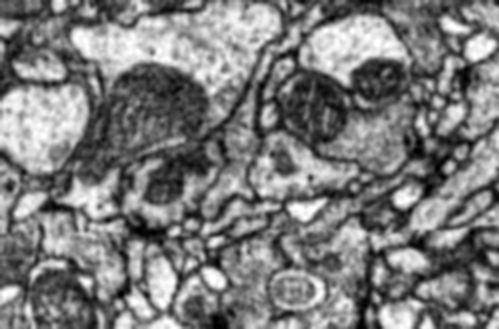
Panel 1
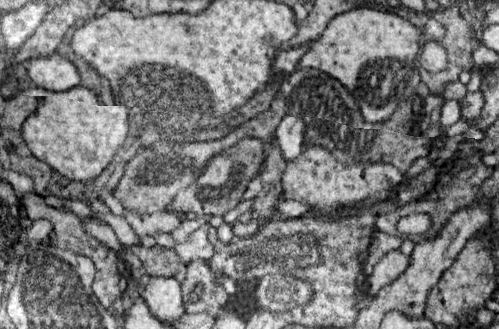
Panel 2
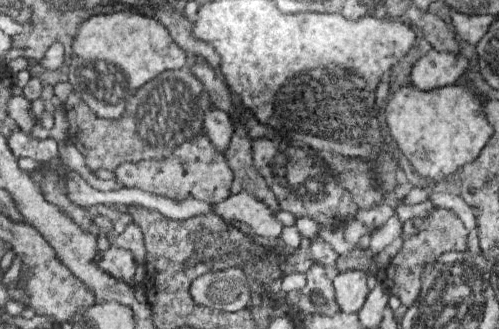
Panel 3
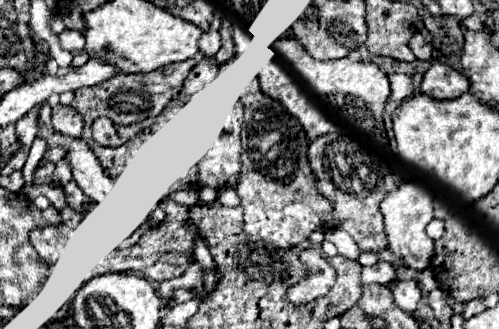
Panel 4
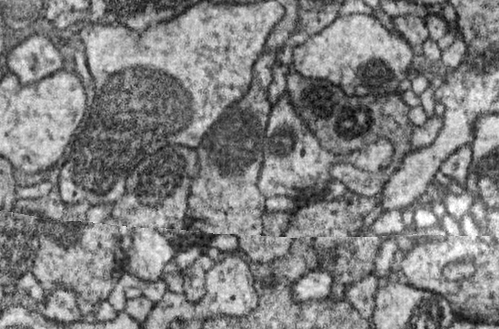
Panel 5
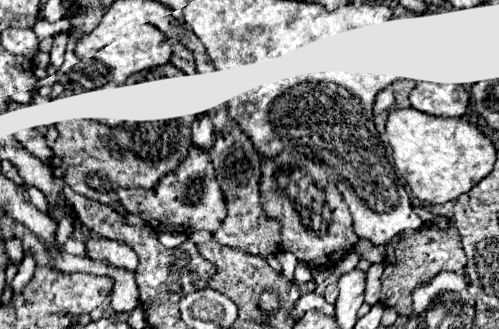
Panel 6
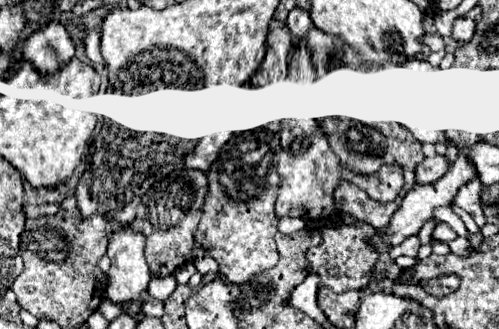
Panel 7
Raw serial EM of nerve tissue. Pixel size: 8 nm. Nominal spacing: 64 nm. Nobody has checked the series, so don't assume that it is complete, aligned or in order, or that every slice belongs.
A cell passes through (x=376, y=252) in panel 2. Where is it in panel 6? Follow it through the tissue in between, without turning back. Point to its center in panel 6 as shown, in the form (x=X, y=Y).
(x=120, y=256)

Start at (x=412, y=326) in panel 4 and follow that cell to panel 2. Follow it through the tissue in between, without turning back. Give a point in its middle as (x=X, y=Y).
(x=201, y=292)

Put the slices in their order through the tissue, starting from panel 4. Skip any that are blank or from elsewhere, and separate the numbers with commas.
4, 7, 5, 6, 1, 3, 2

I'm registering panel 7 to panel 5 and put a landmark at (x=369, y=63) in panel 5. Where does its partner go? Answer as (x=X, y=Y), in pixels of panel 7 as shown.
(x=386, y=28)

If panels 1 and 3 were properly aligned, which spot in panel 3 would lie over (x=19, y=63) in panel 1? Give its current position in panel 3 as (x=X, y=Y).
(x=463, y=63)

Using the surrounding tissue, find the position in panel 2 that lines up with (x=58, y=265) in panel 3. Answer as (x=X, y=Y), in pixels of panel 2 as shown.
(x=453, y=266)

